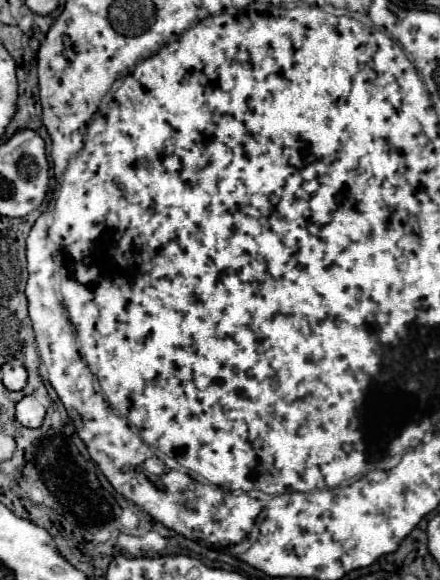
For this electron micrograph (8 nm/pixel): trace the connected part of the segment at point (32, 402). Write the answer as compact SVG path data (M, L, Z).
M25 396L19 404L17 404L17 420L25 426L25 428L39 428L43 424L45 418L45 406L35 398L35 396Z

